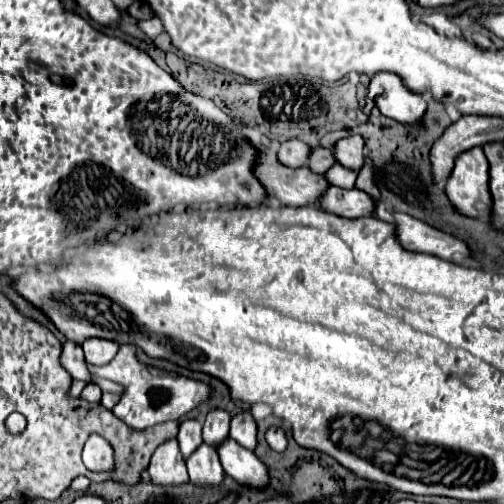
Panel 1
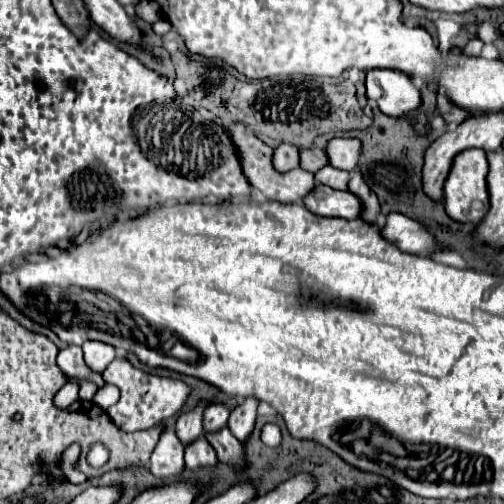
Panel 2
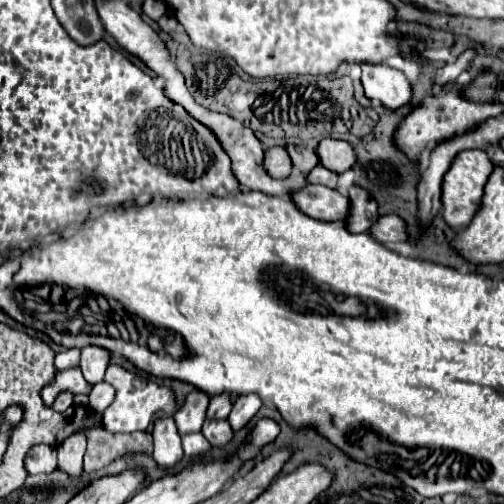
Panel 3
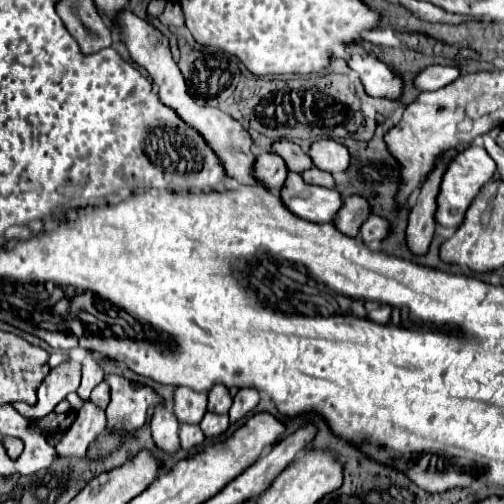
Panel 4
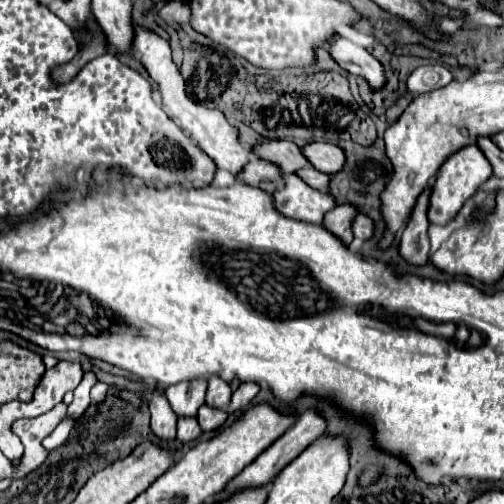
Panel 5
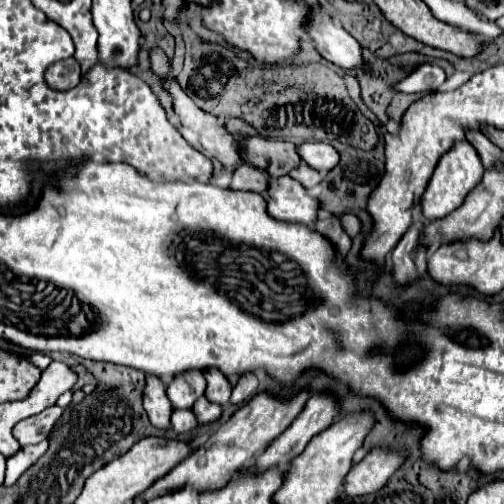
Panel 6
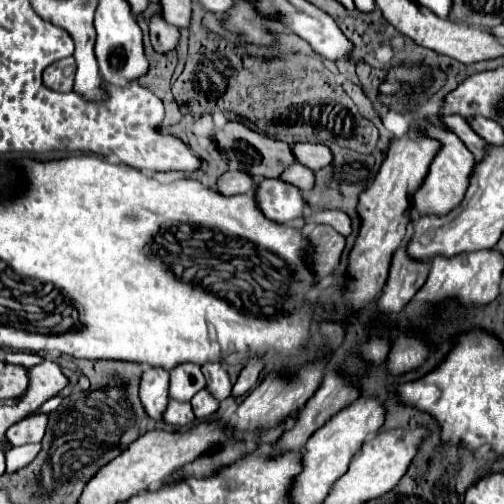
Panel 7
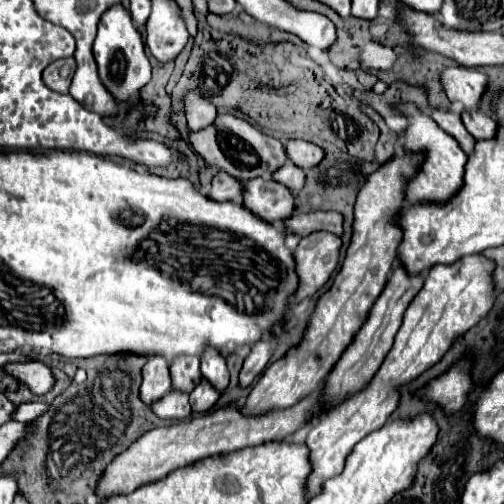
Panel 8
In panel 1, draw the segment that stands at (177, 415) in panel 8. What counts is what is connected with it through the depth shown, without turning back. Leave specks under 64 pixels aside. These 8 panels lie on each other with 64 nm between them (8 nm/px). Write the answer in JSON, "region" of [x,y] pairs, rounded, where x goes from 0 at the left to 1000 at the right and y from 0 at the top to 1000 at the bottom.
{"region":[[[401,877],[381,905],[369,909],[369,925],[373,925],[373,940],[377,952],[385,960],[401,960],[401,964],[429,964],[440,956],[444,948],[444,933],[440,921],[433,913],[433,897],[429,889],[421,889],[417,881]]]}

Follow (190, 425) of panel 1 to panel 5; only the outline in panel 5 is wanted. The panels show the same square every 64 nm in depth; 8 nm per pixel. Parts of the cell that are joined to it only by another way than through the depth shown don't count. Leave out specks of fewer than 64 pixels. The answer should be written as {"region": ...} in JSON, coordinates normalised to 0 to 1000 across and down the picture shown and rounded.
{"region":[[[405,754],[353,758],[333,766],[325,782],[353,825],[389,825],[389,810],[397,810],[409,786],[409,758]]]}

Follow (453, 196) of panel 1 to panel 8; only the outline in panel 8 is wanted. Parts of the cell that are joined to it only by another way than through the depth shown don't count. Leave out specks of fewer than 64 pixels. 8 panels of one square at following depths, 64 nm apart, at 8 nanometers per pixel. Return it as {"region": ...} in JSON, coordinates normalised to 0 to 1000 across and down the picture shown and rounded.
{"region":[[[794,202],[782,210],[782,218],[794,222],[798,230],[806,230],[806,238],[810,238],[810,250],[806,250],[802,274],[798,274],[798,294],[810,302],[833,302],[841,310],[821,353],[813,353],[806,361],[802,401],[813,409],[813,405],[825,405],[837,397],[889,397],[905,377],[913,377],[929,310],[917,302],[917,294],[905,286],[905,278],[897,278],[881,258],[873,258],[869,246],[853,230],[841,230],[825,206]]]}

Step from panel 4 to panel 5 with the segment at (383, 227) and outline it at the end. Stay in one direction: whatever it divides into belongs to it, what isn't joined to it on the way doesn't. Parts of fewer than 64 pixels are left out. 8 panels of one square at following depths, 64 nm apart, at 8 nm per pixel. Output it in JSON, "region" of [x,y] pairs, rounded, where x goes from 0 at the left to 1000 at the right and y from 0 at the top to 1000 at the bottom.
{"region":[[[702,429],[698,437],[698,460],[702,460],[702,472],[714,472],[714,476],[730,476],[742,460],[742,448],[738,448],[738,437],[726,433],[726,429]]]}

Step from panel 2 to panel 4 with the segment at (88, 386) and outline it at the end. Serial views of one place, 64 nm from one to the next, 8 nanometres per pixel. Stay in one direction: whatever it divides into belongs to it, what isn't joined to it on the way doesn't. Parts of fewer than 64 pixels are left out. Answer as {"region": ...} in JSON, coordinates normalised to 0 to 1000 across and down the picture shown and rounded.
{"region":[[[155,718],[103,730],[75,770],[75,798],[67,806],[56,806],[48,798],[28,798],[24,806],[52,829],[95,825],[123,790],[131,790],[139,778],[151,778],[159,766],[159,734],[163,726]]]}

